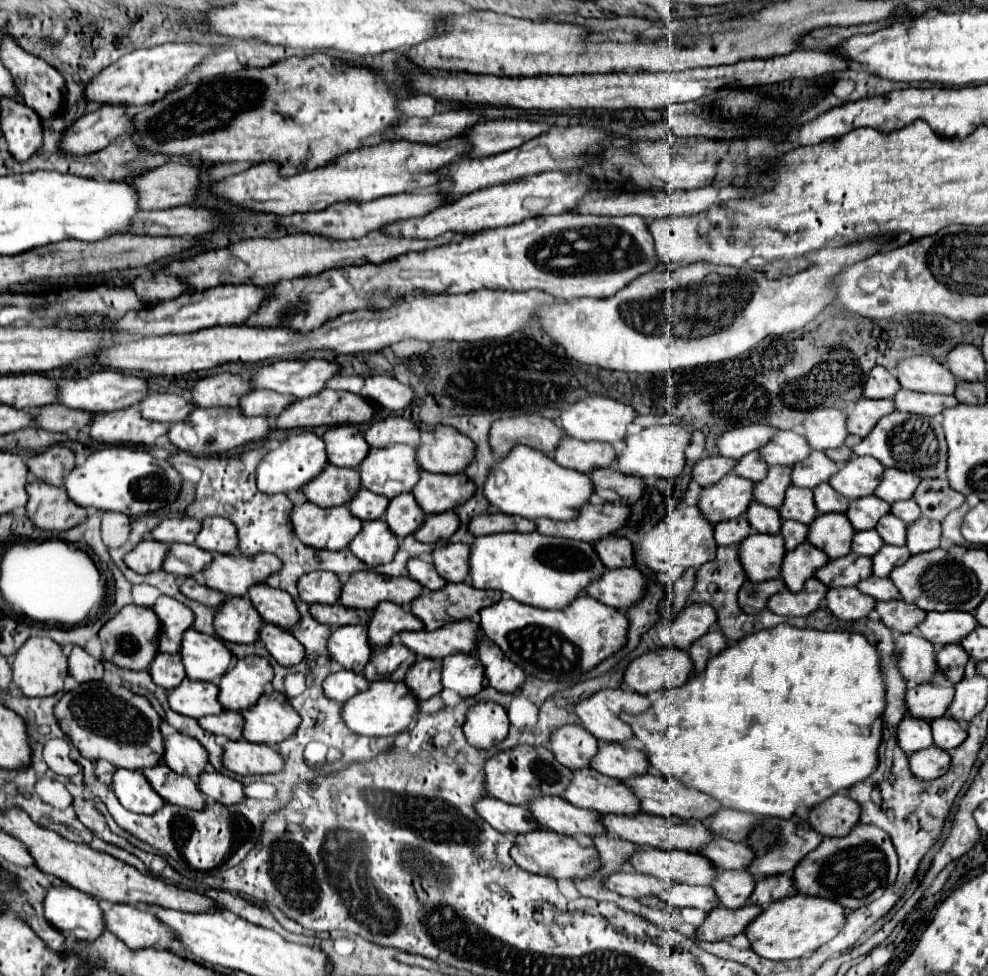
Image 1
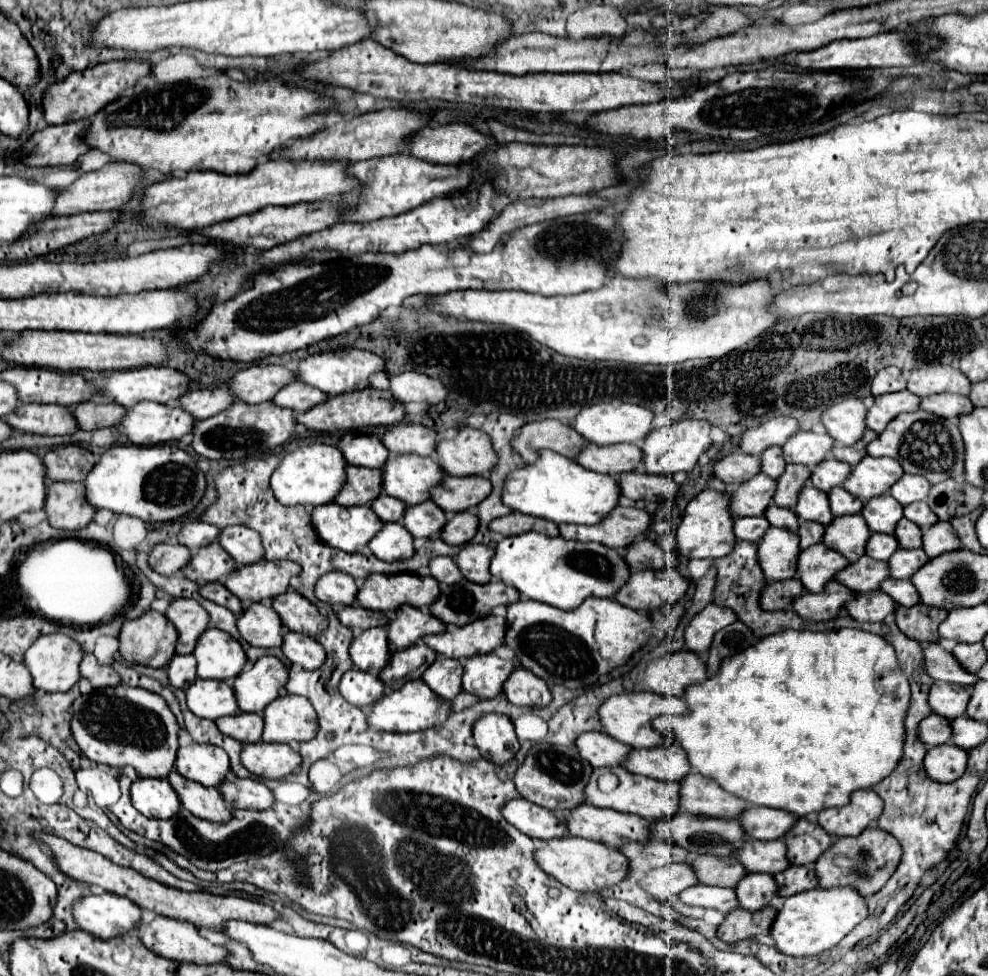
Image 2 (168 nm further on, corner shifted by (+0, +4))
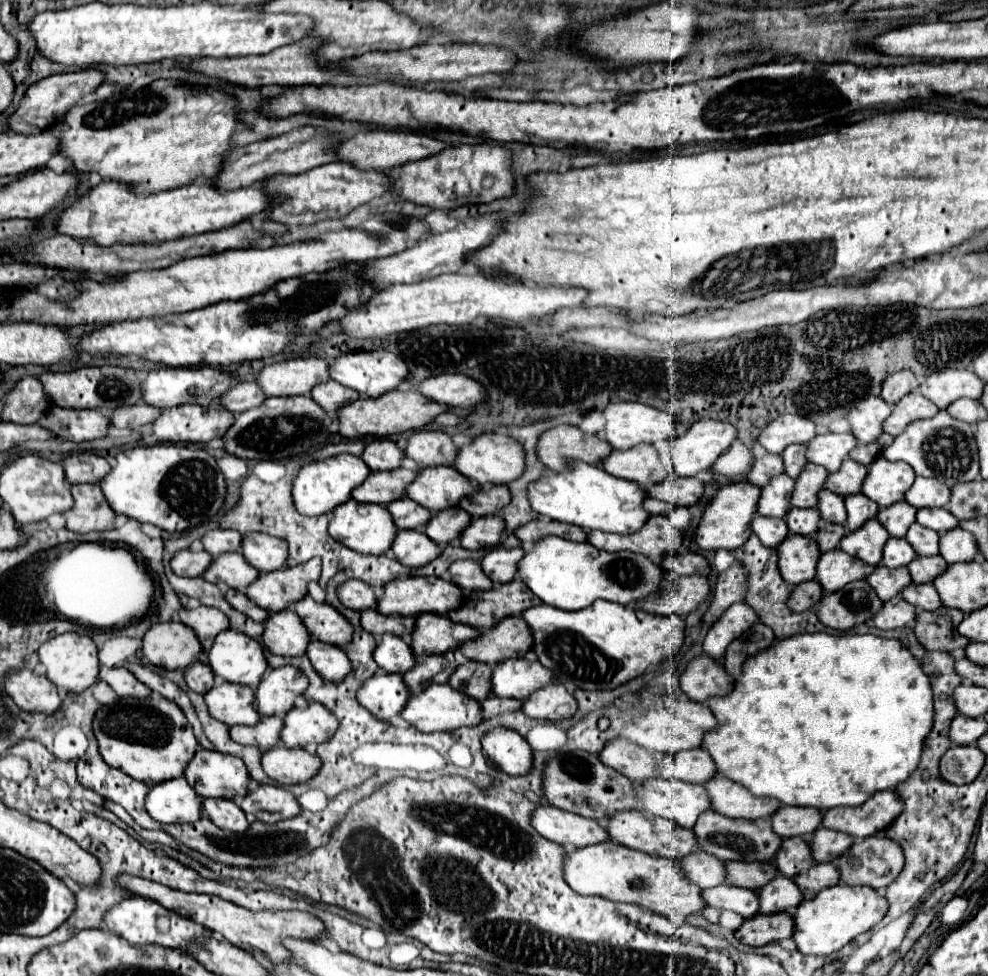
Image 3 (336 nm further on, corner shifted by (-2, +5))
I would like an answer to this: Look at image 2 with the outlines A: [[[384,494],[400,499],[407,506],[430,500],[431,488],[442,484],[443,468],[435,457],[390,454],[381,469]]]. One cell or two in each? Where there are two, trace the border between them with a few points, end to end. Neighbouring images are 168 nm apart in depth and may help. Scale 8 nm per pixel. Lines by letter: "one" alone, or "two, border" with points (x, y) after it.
A: one

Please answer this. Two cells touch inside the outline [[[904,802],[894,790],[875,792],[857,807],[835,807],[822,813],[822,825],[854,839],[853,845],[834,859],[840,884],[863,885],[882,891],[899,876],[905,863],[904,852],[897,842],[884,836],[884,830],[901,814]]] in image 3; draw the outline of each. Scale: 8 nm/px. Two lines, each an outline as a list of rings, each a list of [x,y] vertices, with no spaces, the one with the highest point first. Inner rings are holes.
[[[894,790],[875,792],[866,802],[857,807],[835,807],[822,813],[822,825],[838,830],[856,841],[884,832],[891,822],[901,814],[904,802]]]
[[[883,832],[861,839],[861,841],[854,840],[853,845],[848,850],[834,859],[840,884],[851,887],[855,885],[869,886],[869,888],[874,888],[875,891],[882,891],[894,882],[895,878],[901,873],[904,863],[904,852],[901,846],[891,838],[884,836]]]

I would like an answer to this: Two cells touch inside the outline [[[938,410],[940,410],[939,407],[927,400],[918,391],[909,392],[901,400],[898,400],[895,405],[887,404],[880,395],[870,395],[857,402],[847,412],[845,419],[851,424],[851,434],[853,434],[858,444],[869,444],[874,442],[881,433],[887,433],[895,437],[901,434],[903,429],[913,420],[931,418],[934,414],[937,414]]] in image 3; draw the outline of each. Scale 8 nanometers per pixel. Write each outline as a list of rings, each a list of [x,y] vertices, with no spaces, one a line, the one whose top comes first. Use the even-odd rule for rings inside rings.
[[[909,392],[895,405],[892,405],[890,415],[882,422],[882,433],[895,437],[901,434],[903,429],[913,420],[931,418],[934,414],[937,414],[938,410],[940,408],[927,400],[920,392]]]
[[[880,395],[867,396],[852,407],[845,419],[851,424],[851,434],[858,444],[874,442],[882,433],[882,422],[892,411],[892,405],[887,404]]]

